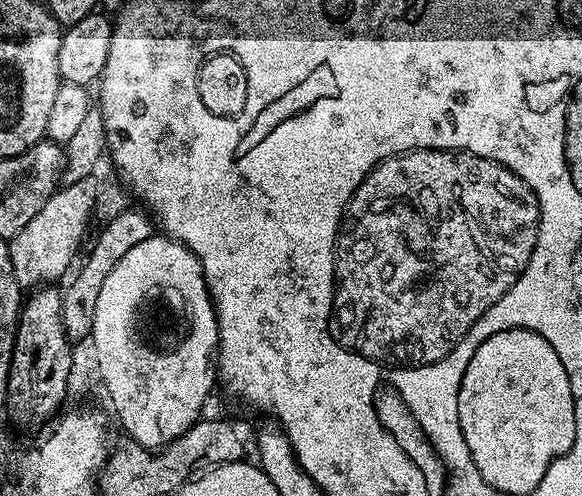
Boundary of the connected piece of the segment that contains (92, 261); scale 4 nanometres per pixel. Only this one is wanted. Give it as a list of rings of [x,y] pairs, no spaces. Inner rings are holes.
[[[132,205],[128,210],[119,213],[114,221],[103,224],[99,230],[101,230],[100,236],[97,237],[96,244],[92,247],[92,256],[85,261],[84,268],[73,277],[72,284],[68,288],[66,286],[63,288],[60,297],[62,321],[68,338],[72,341],[87,340],[91,336],[94,308],[98,306],[98,293],[102,290],[103,283],[106,282],[106,276],[110,274],[110,269],[114,269],[119,259],[126,257],[126,253],[130,253],[130,249],[138,245],[138,241],[146,241],[154,233],[154,220],[147,210]]]

